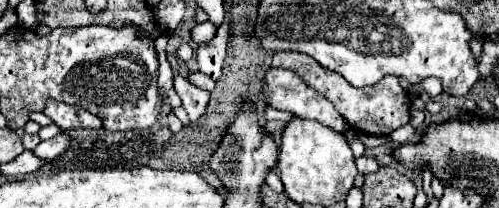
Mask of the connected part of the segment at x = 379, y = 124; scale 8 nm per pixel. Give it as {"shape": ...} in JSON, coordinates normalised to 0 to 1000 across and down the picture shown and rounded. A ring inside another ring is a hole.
{"shape":[[[551,250],[547,327],[579,327],[591,356],[599,356],[623,423],[631,423],[639,452],[655,462],[655,481],[667,490],[671,529],[691,567],[699,615],[707,615],[711,635],[768,654],[820,596],[824,481],[820,452],[800,413],[800,385],[792,365],[768,365],[768,385],[735,423],[707,423],[703,404],[695,404],[687,365],[647,327],[639,298],[623,288],[623,269],[603,250]]]}

